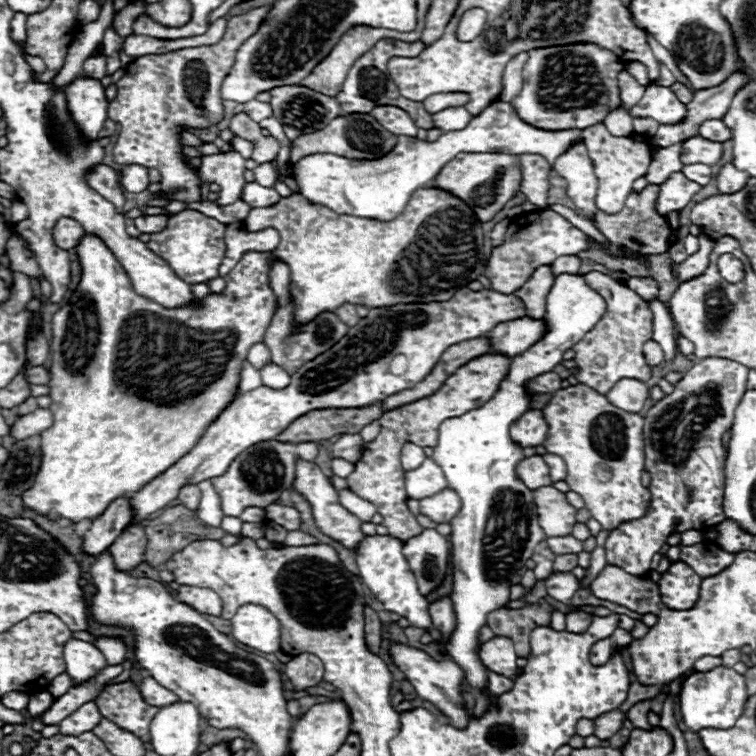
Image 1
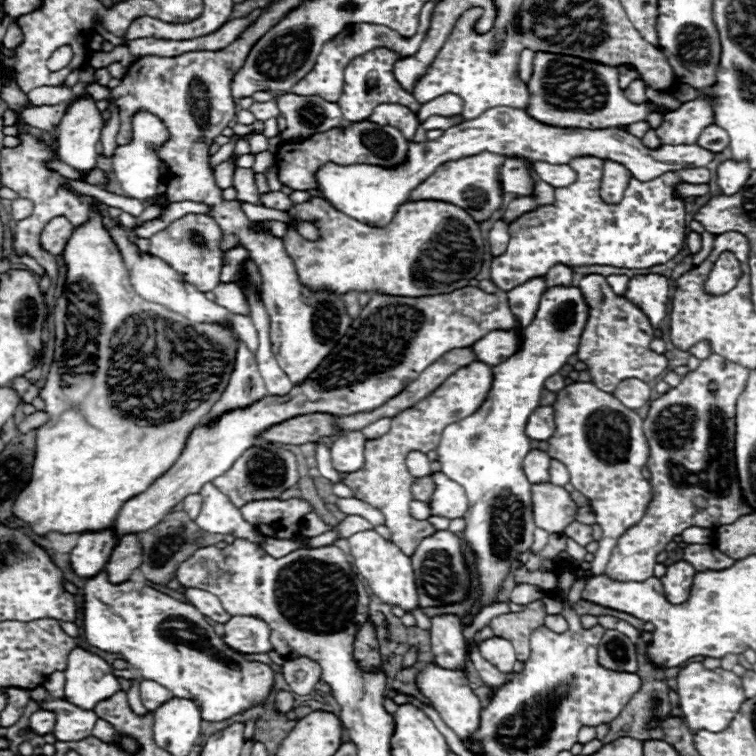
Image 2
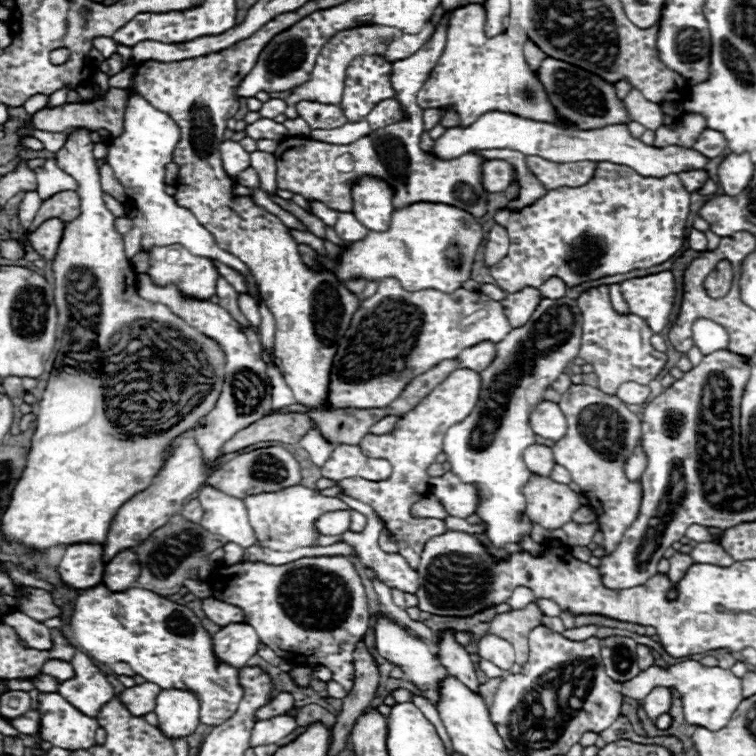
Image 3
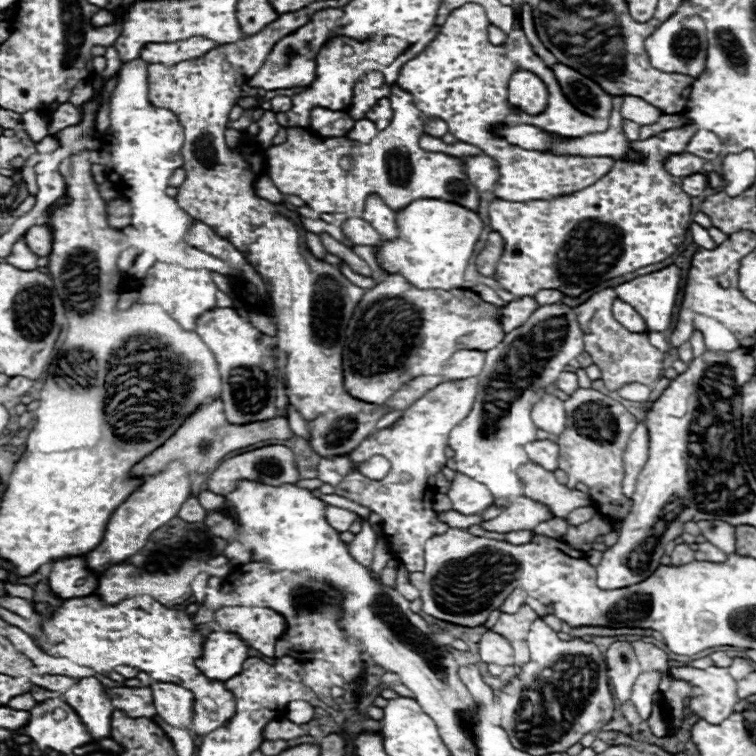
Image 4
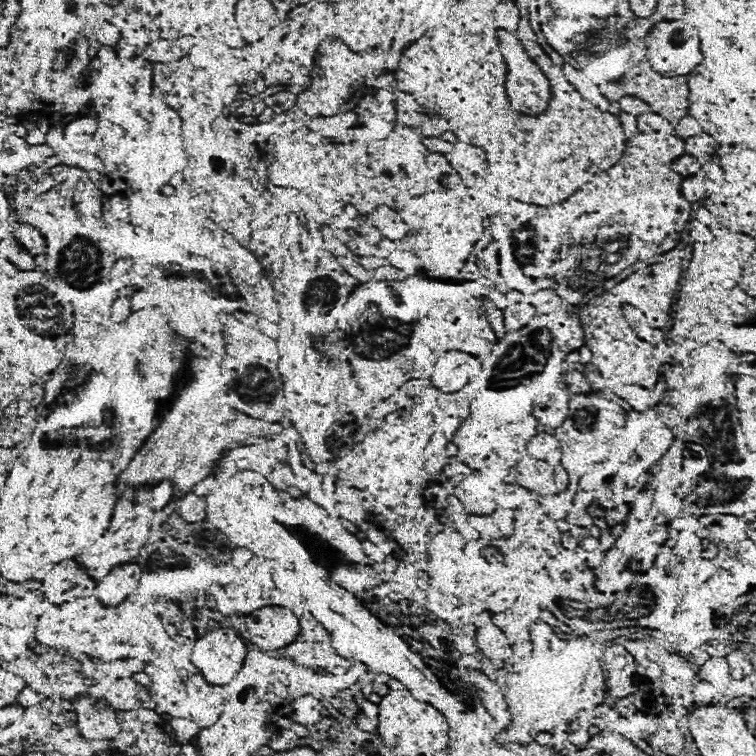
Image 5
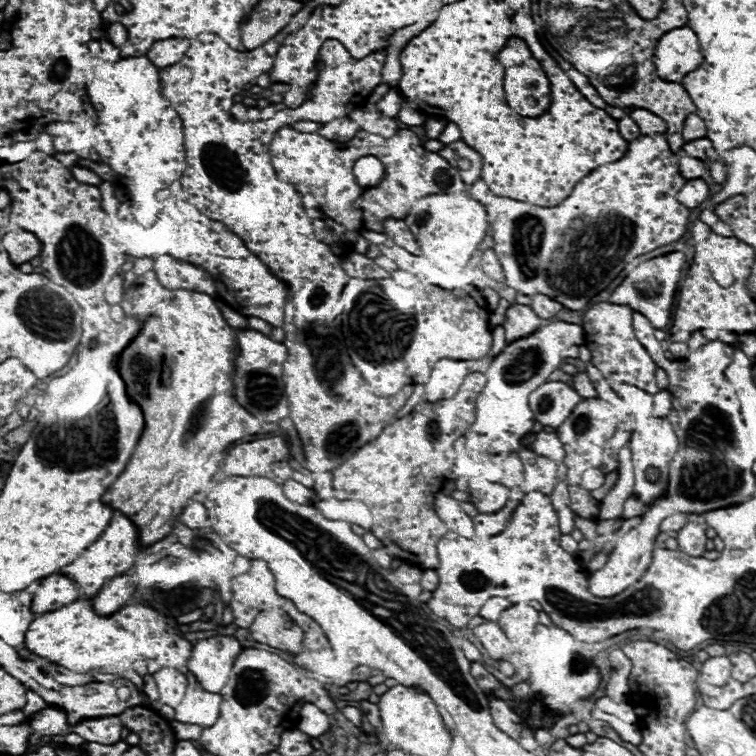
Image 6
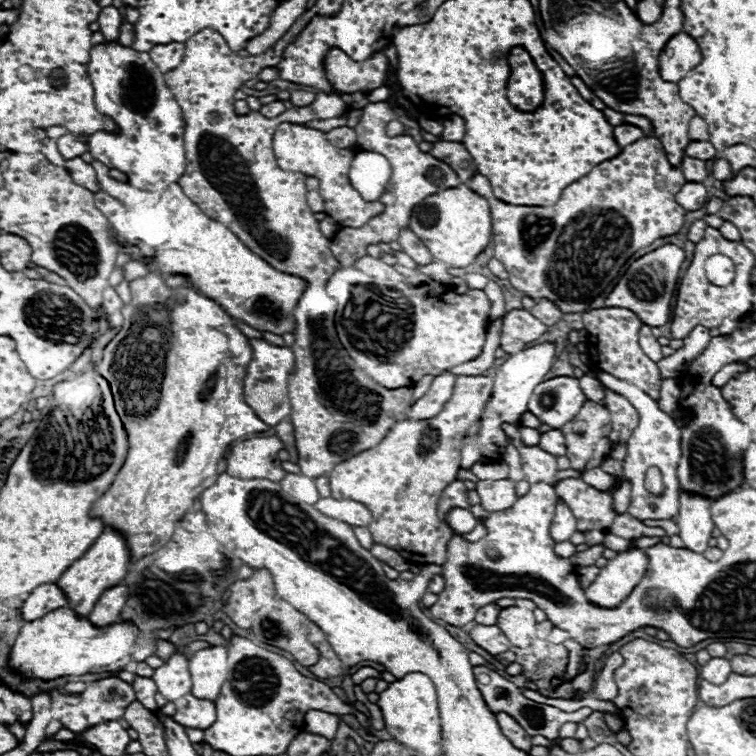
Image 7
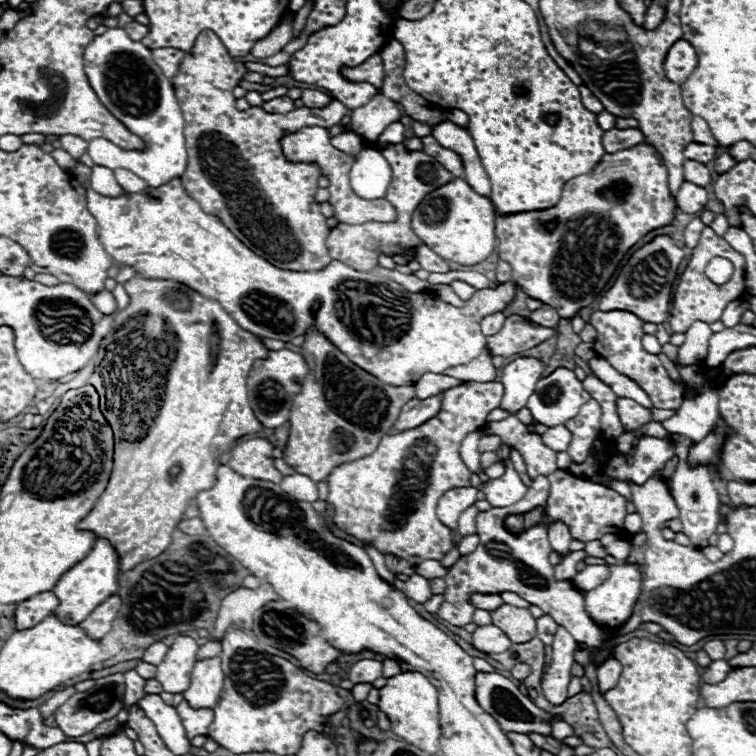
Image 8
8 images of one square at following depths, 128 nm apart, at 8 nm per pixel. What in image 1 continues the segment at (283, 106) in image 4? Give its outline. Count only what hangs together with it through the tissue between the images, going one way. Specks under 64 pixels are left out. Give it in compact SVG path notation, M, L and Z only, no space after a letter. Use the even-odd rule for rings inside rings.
M250 100L244 104L242 108L244 114L248 114L254 122L260 122L264 118L270 118L272 116L272 108L268 102L258 102L258 100Z

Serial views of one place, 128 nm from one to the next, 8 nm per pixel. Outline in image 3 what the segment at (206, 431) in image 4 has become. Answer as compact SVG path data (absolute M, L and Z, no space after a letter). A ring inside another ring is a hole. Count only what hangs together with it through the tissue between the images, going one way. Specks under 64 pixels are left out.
M270 414L270 416L250 424L242 432L238 432L236 436L232 436L222 446L222 454L230 454L230 452L242 450L250 444L270 442L270 440L278 440L284 444L296 444L312 428L316 428L316 424L310 420L310 416L304 416L304 414Z

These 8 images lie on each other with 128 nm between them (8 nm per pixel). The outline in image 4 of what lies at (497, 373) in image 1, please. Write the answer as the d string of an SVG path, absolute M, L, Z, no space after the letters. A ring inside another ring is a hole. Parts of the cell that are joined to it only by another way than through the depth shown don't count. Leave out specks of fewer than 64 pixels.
M474 378L438 384L438 388L426 392L420 400L416 400L416 402L412 404L412 408L408 408L408 410L402 414L400 420L396 420L392 426L388 426L388 428L384 428L384 430L378 430L378 432L370 434L366 440L362 440L362 444L360 444L354 452L350 452L350 458L352 458L356 464L358 464L358 462L366 462L366 460L370 460L370 458L376 456L376 454L388 458L390 464L392 464L388 476L386 476L384 480L368 480L368 478L362 476L360 472L350 472L350 474L342 480L342 484L336 486L336 494L338 494L338 496L344 496L344 498L348 498L348 500L352 500L352 502L358 502L358 504L370 508L372 512L376 512L376 514L382 518L384 526L382 524L382 535L378 535L378 539L381 540L381 537L387 538L387 536L390 538L389 545L392 544L392 548L390 546L391 552L394 554L395 558L397 558L397 556L400 558L400 562L402 562L410 572L422 572L422 568L424 568L424 542L426 542L428 538L432 538L432 536L436 536L436 534L444 534L444 532L448 530L448 524L440 522L438 516L434 514L434 510L430 510L430 504L428 504L428 500L424 498L424 492L426 492L426 486L428 486L428 478L434 476L434 474L438 474L440 468L446 464L446 460L448 461L446 464L448 468L454 470L455 474L461 473L456 470L456 462L453 460L454 451L448 446L448 434L450 434L450 430L452 430L458 422L462 422L462 420L468 416L472 404L474 404L474 398L476 398L476 380L474 380Z

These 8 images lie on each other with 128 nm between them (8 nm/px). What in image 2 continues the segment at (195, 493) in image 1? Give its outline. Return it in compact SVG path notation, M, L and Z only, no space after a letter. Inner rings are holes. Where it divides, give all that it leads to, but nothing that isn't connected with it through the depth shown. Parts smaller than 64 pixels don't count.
M194 494L194 496L186 496L186 500L182 500L182 506L184 506L184 512L194 520L198 514L200 514L200 504L202 504L202 498L200 494Z

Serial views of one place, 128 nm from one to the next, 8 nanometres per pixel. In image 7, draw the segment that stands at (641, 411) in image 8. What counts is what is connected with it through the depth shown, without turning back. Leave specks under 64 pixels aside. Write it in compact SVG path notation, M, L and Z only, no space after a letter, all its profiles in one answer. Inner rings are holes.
M606 388L604 406L612 414L612 432L608 434L608 440L612 444L626 444L626 440L632 436L632 432L638 424L638 414L636 414L634 406L624 396L620 396L608 388Z

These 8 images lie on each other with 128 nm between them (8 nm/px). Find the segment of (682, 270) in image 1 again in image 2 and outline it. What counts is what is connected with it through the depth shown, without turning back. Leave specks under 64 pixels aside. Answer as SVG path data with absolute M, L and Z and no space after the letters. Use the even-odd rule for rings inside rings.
M702 232L702 248L700 248L700 252L698 252L698 254L694 254L694 256L692 256L694 266L702 264L702 262L708 258L708 254L712 252L712 248L714 248L714 236L712 236L710 232Z

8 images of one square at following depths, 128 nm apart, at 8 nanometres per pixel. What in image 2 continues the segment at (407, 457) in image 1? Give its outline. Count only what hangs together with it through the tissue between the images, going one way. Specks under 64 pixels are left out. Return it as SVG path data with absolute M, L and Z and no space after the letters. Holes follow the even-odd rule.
M410 452L406 458L406 466L408 466L408 472L416 478L426 476L430 472L430 460L422 452Z

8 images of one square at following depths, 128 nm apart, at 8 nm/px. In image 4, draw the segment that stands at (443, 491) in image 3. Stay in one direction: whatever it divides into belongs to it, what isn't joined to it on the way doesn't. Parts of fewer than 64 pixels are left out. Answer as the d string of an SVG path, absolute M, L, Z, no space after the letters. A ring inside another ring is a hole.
M456 474L454 480L450 482L448 498L452 502L452 508L464 516L480 514L492 504L492 496L488 488L462 474Z

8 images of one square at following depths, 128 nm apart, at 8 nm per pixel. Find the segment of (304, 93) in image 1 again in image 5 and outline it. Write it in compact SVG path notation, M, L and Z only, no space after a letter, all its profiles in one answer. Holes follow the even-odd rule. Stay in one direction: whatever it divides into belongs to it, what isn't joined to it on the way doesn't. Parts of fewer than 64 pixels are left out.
M338 114L330 118L314 118L310 122L310 130L330 138L330 140L344 140L348 136L354 136L354 130L358 126L358 116L356 114Z

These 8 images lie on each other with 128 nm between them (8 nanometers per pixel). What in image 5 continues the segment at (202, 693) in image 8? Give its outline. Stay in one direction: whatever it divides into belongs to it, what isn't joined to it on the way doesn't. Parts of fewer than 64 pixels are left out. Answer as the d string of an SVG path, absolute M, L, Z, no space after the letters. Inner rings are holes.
M210 630L196 640L190 662L208 684L222 686L234 678L246 654L248 648L240 638L228 638L220 630Z

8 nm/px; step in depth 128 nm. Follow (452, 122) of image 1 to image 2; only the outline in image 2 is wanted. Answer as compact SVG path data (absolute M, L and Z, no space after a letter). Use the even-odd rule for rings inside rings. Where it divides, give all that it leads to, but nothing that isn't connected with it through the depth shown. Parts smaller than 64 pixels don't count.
M460 114L460 116L446 116L446 118L444 118L444 116L434 115L430 116L423 123L423 127L425 127L426 130L446 130L446 128L452 128L452 126L456 126L456 124L460 124L460 122L464 122L464 116L462 116L462 114Z

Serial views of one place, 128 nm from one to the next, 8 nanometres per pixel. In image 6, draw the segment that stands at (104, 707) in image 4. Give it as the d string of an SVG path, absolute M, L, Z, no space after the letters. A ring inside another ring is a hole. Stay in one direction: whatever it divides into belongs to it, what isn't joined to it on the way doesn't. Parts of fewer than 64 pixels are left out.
M104 716L104 718L88 718L80 720L74 728L78 736L82 736L86 742L98 742L98 744L116 744L122 740L122 722L118 716Z

